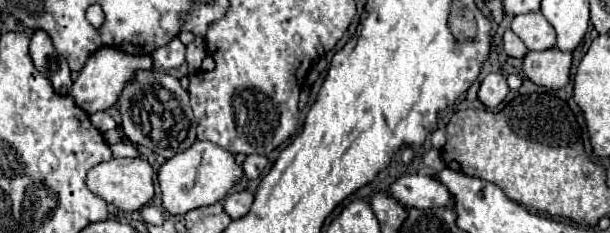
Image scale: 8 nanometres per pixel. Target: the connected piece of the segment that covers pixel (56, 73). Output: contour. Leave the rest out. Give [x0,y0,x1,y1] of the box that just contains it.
[29,31,73,91]

